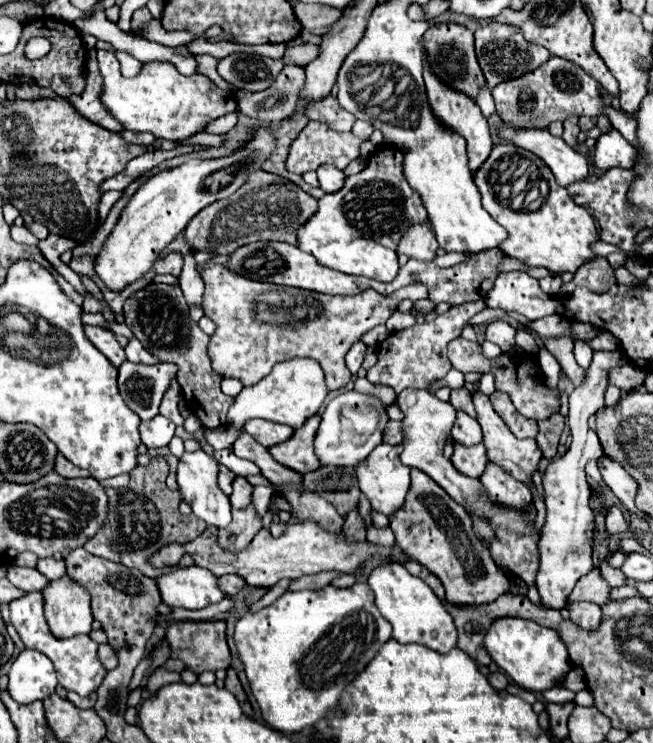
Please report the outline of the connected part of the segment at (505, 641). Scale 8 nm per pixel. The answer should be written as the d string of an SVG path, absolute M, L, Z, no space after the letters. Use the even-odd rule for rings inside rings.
M504 617L492 623L484 645L492 657L492 661L520 687L528 691L546 691L562 679L572 663L568 659L566 643L560 639L560 633L550 627L542 627L534 621L520 617Z

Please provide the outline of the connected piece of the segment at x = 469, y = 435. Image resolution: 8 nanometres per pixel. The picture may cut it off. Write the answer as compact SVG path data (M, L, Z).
M458 411L456 413L456 423L452 427L452 439L460 441L464 445L476 445L476 443L480 443L482 441L480 423L474 417L470 417L468 413Z

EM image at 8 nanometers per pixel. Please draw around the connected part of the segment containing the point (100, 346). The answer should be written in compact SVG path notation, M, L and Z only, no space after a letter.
M84 325L84 333L86 337L92 341L92 345L96 345L98 351L102 351L112 365L120 367L124 361L126 361L126 355L124 355L124 349L120 347L120 343L116 341L114 333L110 333L108 329L102 329L102 327L94 327L94 325Z

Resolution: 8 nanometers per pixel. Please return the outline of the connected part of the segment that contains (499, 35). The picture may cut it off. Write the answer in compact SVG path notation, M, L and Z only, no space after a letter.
M502 23L482 25L476 29L474 39L476 39L476 57L490 89L494 89L498 83L526 75L550 59L550 53L544 47L528 43L520 33L520 29L512 25L502 25Z

